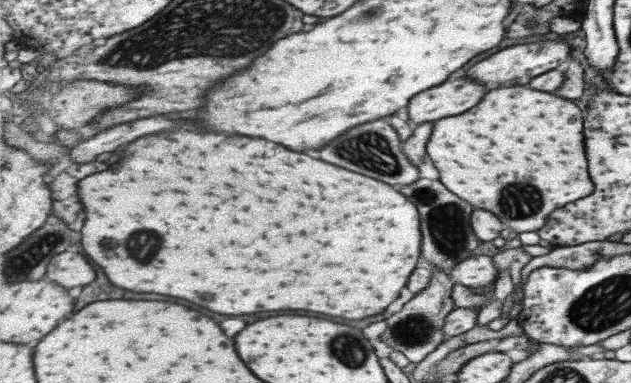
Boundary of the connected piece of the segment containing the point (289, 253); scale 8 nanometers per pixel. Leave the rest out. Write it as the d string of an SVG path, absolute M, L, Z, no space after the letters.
M199 128L179 130L159 136L145 136L133 142L131 154L115 164L107 172L99 172L81 182L81 198L87 208L87 224L83 228L83 244L89 256L105 270L109 280L119 288L133 292L153 292L183 298L205 306L219 314L243 316L257 312L279 312L279 310L311 310L329 316L341 316L349 320L363 320L367 316L377 316L387 312L387 308L399 300L403 288L409 284L413 270L421 258L421 214L417 204L413 204L405 194L397 192L393 186L373 180L369 176L361 176L347 168L339 168L335 164L327 164L323 160L311 158L309 154L293 152L281 144L259 140L259 138L243 138L243 136L225 136L215 132L205 132Z

